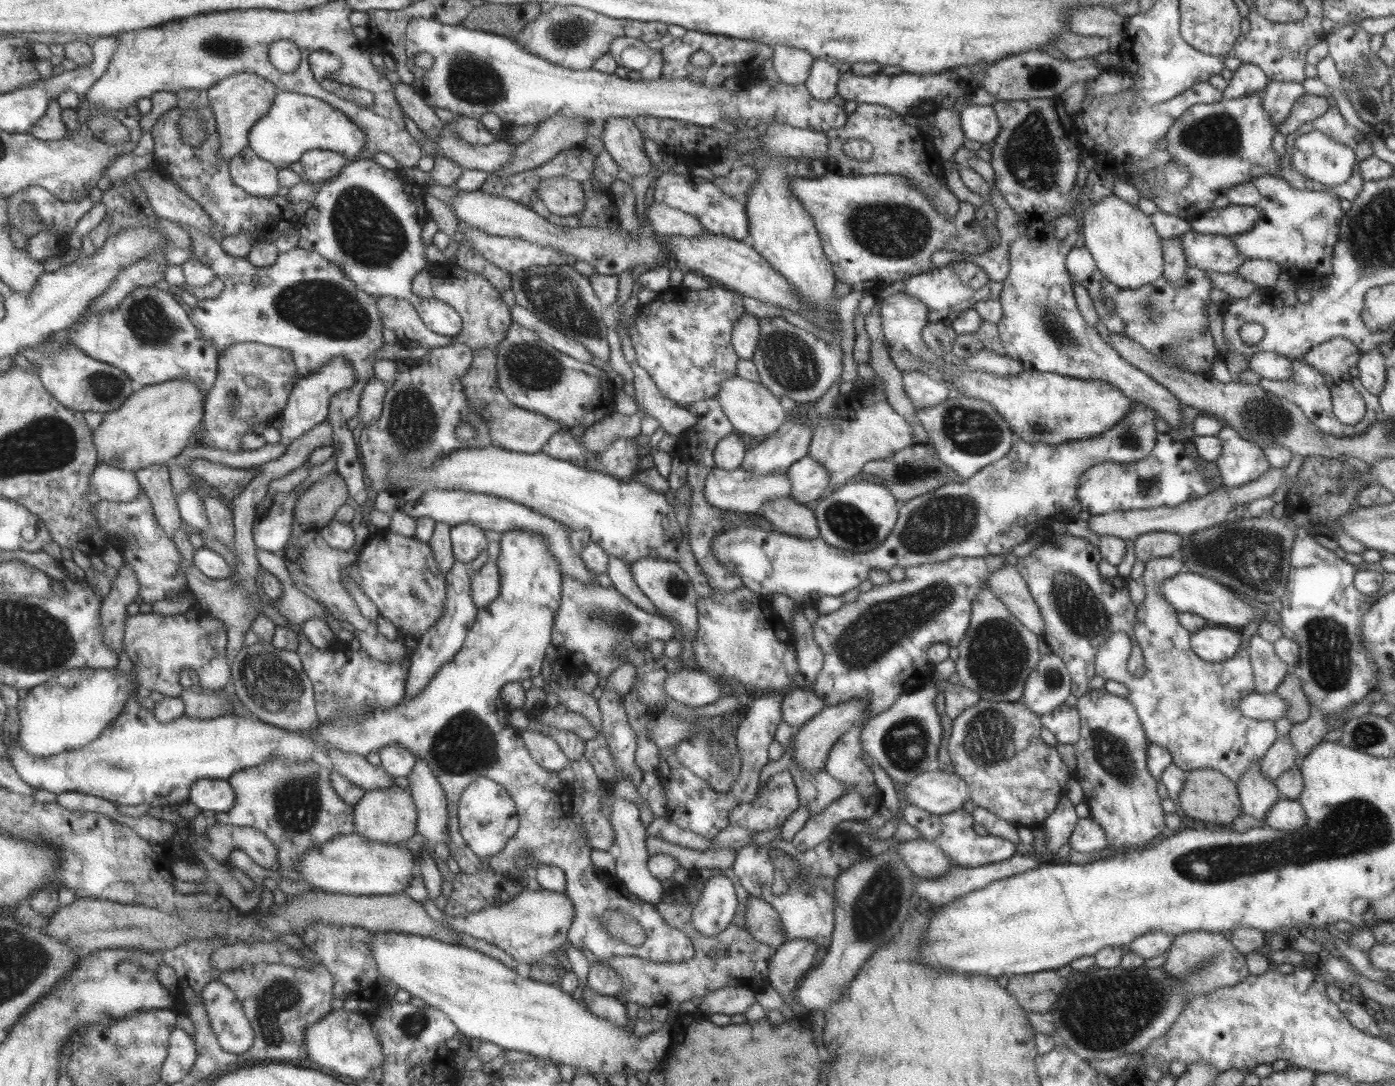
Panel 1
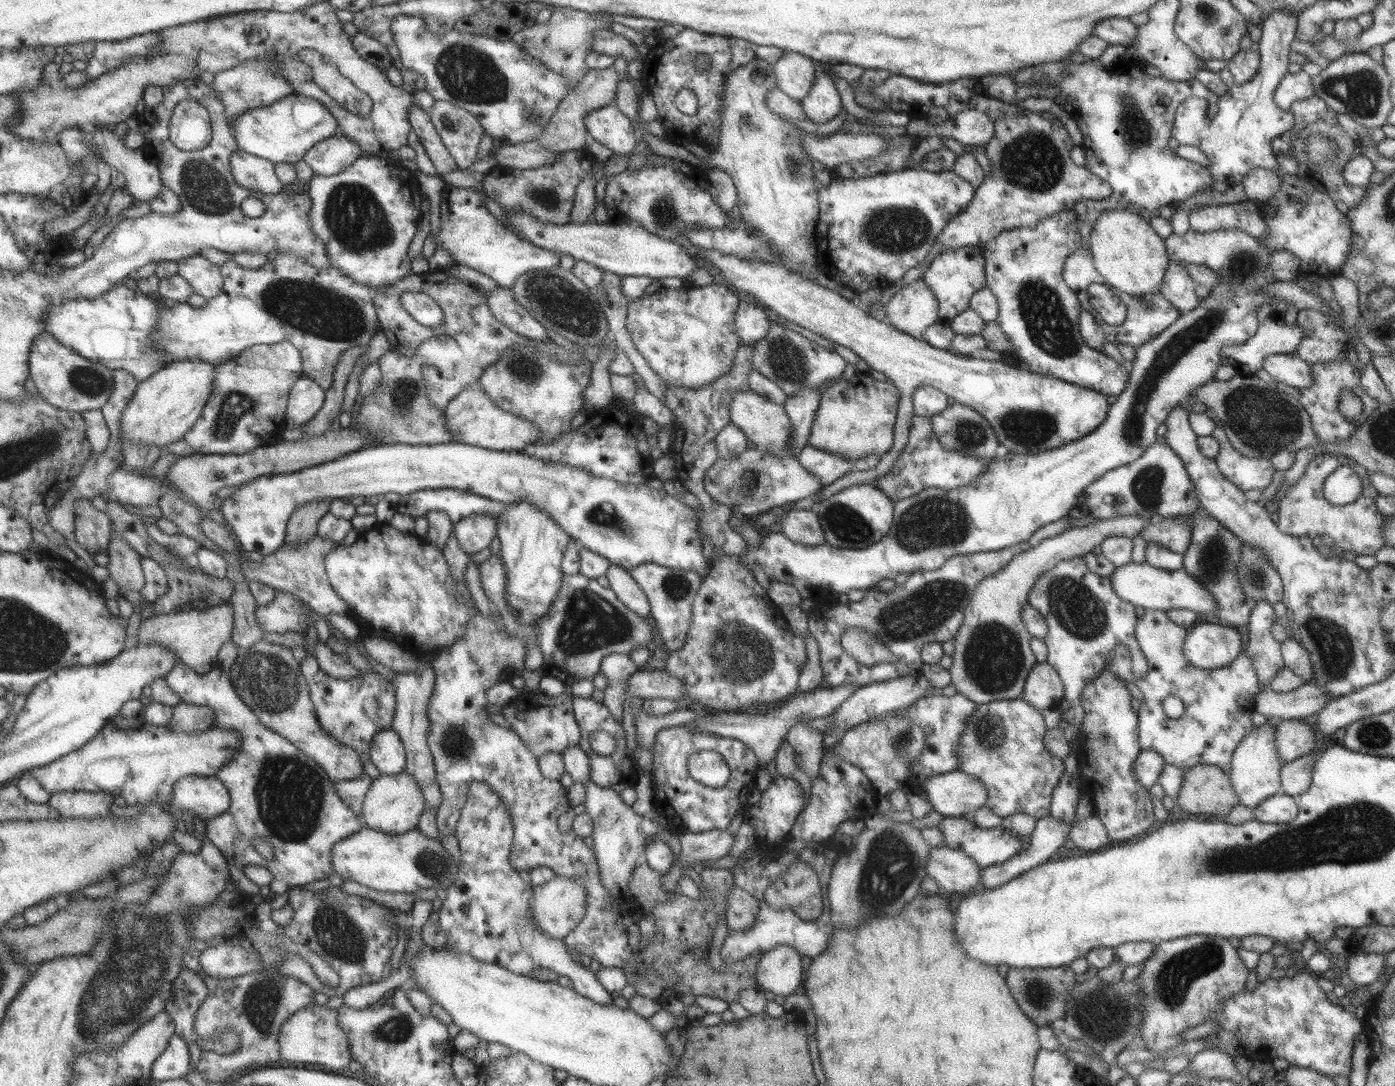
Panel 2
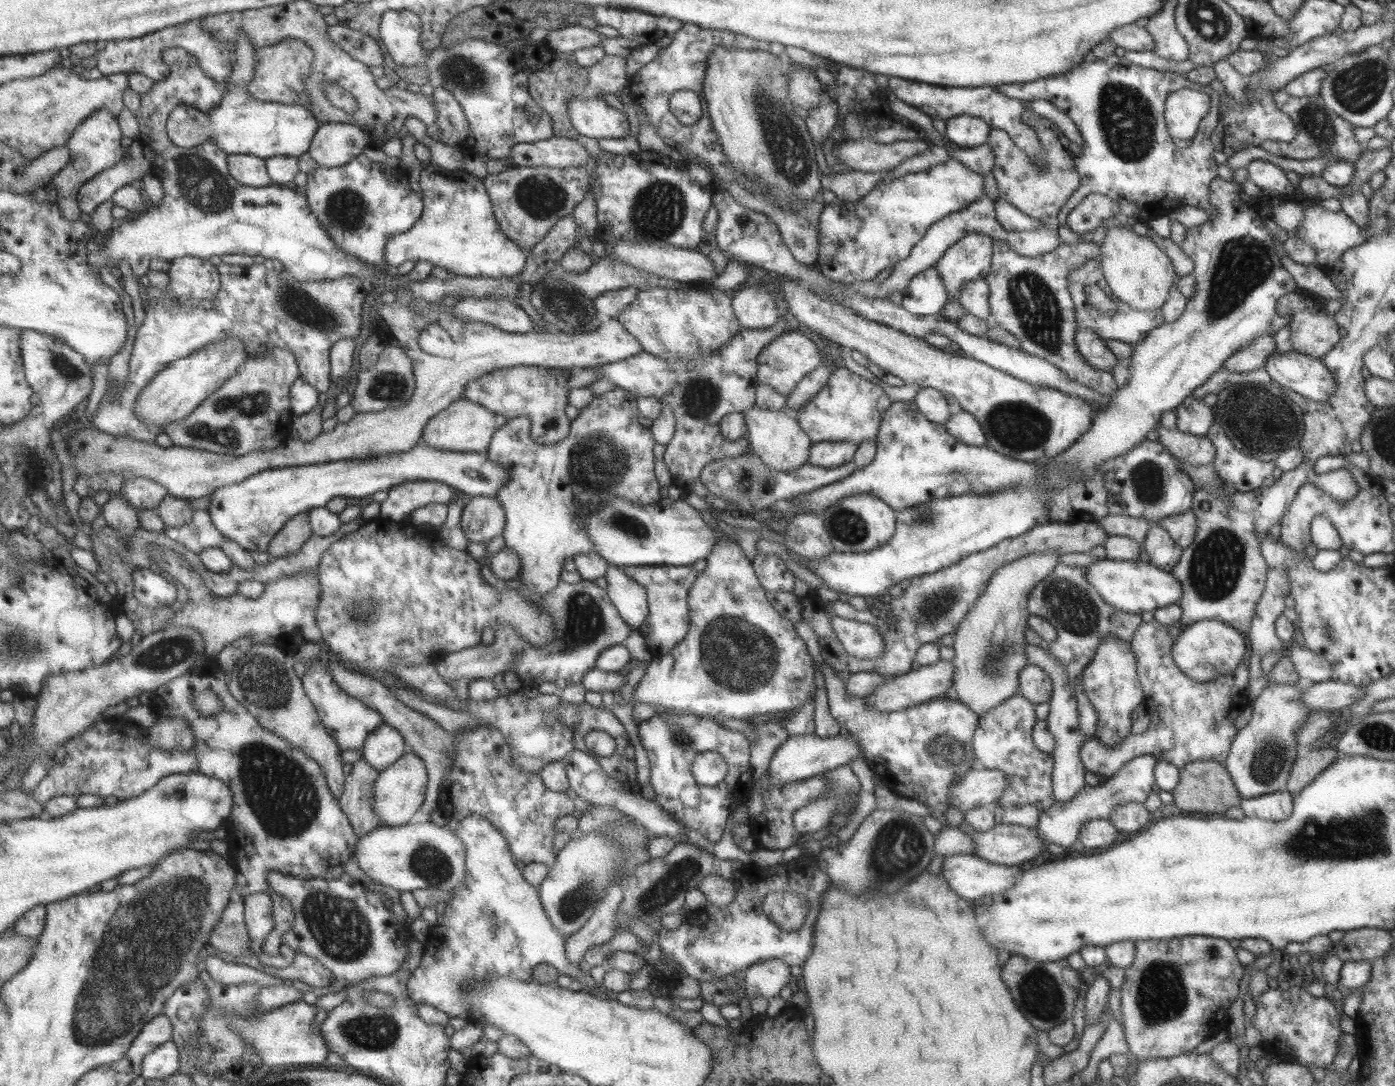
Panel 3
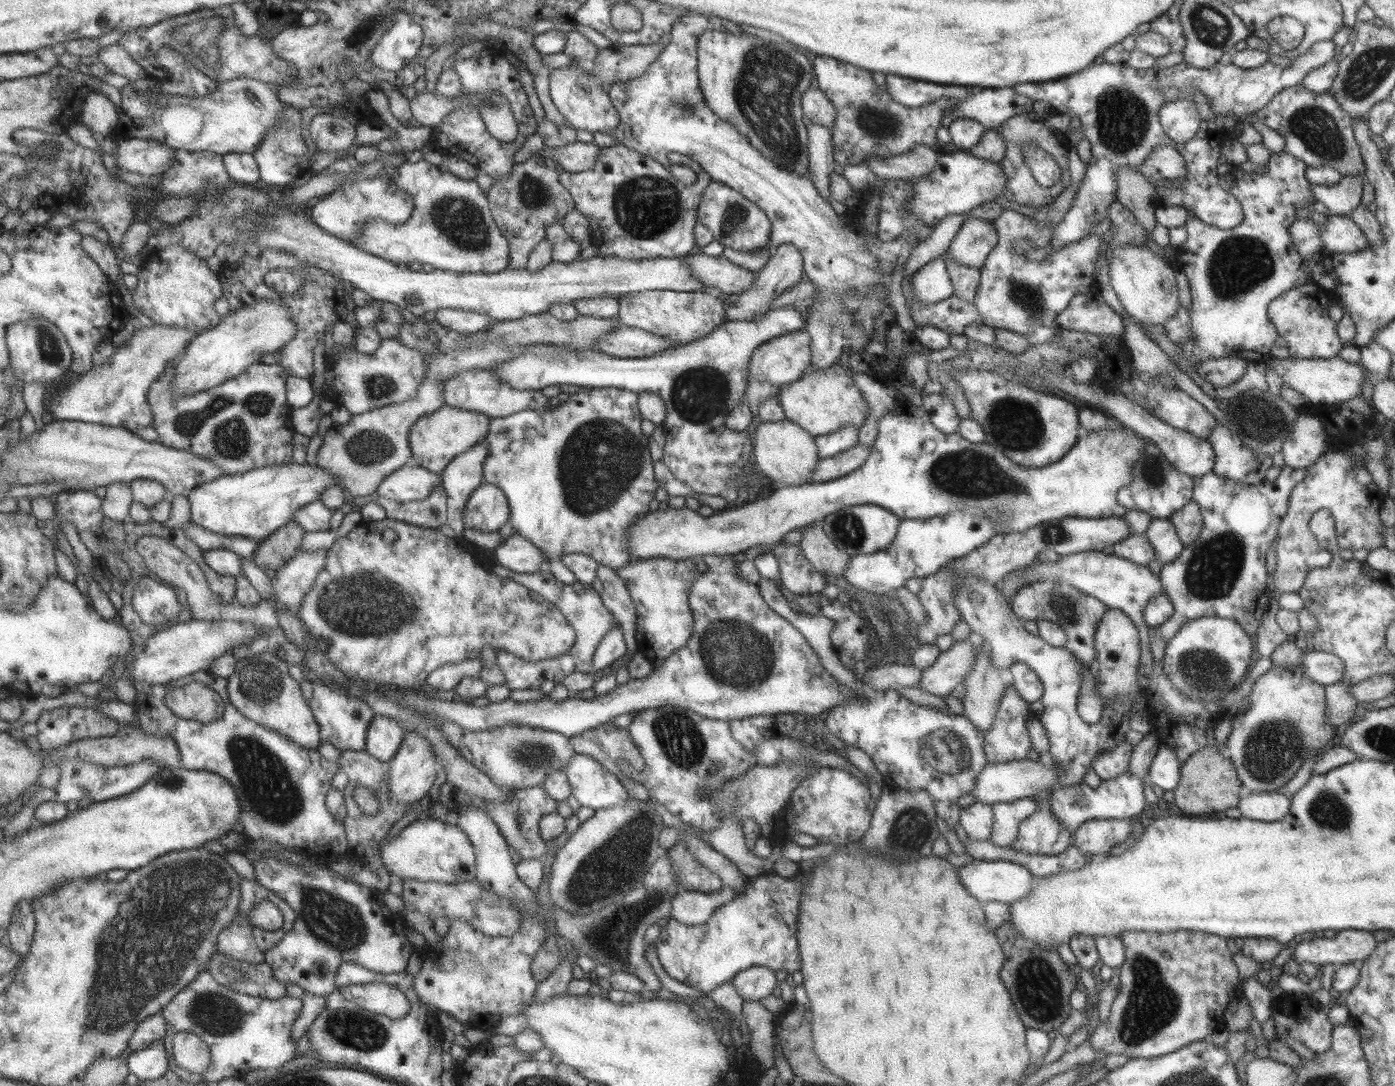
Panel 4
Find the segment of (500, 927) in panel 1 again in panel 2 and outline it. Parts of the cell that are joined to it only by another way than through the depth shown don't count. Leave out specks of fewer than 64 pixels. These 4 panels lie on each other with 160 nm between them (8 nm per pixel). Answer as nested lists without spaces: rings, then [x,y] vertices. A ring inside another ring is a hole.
[[[555,875],[555,878],[549,880],[549,882],[543,882],[539,886],[532,886],[531,900],[529,900],[529,916],[531,916],[531,922],[537,925],[537,930],[541,934],[545,934],[551,940],[561,942],[567,934],[571,933],[571,930],[575,929],[583,921],[583,916],[585,915],[585,886],[581,886],[581,882],[581,879],[569,880],[565,876]]]

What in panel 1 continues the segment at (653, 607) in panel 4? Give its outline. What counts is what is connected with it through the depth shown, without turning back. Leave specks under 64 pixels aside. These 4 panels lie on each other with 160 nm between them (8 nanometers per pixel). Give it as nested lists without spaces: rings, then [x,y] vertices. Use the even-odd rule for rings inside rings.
[[[645,556],[630,563],[630,571],[635,584],[639,587],[639,590],[641,590],[641,592],[655,605],[656,614],[667,618],[678,626],[680,634],[677,634],[677,640],[693,639],[696,634],[696,630],[698,629],[696,600],[699,596],[694,591],[687,573],[681,570],[678,562],[676,562],[676,560],[663,560],[662,558],[651,558],[649,556]]]

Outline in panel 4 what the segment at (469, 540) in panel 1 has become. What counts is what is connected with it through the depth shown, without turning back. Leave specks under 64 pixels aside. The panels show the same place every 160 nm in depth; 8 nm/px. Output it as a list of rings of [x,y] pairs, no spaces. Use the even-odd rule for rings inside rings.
[[[483,483],[469,495],[462,524],[469,530],[498,532],[510,517],[506,496],[494,484]]]

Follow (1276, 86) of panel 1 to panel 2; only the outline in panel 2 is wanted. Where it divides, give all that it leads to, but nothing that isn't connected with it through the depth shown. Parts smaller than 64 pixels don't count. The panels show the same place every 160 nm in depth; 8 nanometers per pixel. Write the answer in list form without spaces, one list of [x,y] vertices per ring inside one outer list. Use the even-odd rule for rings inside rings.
[[[1297,69],[1285,74],[1274,90],[1273,100],[1284,111],[1296,100],[1303,100],[1314,95],[1311,77],[1304,71]]]

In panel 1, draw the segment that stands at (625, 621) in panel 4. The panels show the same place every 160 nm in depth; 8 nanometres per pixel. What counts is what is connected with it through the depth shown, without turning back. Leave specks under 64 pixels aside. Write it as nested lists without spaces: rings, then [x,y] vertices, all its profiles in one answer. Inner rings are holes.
[[[609,556],[606,572],[611,580],[612,587],[619,594],[622,594],[631,604],[637,606],[637,608],[651,614],[656,614],[655,605],[635,584],[630,571],[630,563],[620,558]]]

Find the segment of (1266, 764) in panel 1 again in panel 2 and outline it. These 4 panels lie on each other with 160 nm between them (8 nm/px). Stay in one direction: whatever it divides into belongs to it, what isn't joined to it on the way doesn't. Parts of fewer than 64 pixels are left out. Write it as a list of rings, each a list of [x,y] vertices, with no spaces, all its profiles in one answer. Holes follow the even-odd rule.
[[[1311,719],[1279,721],[1276,725],[1276,749],[1281,764],[1314,750],[1317,736]]]

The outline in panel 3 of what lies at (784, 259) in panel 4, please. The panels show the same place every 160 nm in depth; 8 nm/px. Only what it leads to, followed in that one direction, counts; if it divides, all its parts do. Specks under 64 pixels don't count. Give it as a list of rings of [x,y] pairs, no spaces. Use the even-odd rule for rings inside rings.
[[[735,181],[725,184],[723,190],[727,190],[735,203],[741,206],[746,206],[749,210],[762,212],[768,215],[768,217],[774,222],[778,231],[780,232],[783,244],[789,249],[789,252],[793,255],[793,258],[805,265],[812,265],[816,262],[818,257],[818,218],[821,213],[821,209],[824,207],[823,191],[825,190],[822,186],[817,192],[815,198],[806,202],[804,206],[801,206],[795,211],[785,211],[772,203],[765,202],[745,191],[745,188],[739,186]],[[760,283],[736,288],[730,295],[734,315],[741,327],[753,330],[769,328],[779,318],[773,294]]]

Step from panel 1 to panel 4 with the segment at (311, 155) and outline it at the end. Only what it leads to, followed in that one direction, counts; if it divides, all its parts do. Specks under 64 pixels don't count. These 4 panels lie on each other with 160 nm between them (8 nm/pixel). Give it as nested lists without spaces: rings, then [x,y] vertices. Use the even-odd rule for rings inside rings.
[[[339,114],[315,115],[309,126],[317,150],[345,152],[355,148],[357,127]]]

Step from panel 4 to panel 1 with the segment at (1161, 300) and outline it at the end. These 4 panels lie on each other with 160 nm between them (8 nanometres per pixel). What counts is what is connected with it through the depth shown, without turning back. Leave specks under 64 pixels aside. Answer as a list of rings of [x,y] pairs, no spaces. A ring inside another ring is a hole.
[[[1114,195],[1103,197],[1095,204],[1079,210],[1081,218],[1081,233],[1085,248],[1093,257],[1097,270],[1118,288],[1135,289],[1149,284],[1162,276],[1162,238],[1157,234],[1151,222],[1150,215],[1143,214],[1136,205],[1129,205],[1126,201]]]

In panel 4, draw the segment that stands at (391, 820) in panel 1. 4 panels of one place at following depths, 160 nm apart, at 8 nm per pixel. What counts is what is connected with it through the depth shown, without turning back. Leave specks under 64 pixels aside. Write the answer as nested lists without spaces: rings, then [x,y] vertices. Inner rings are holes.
[[[407,731],[399,752],[390,763],[392,764],[391,774],[389,774],[390,798],[409,806],[427,794],[427,790],[433,786],[437,766],[439,766],[433,754],[432,744],[417,731]]]

